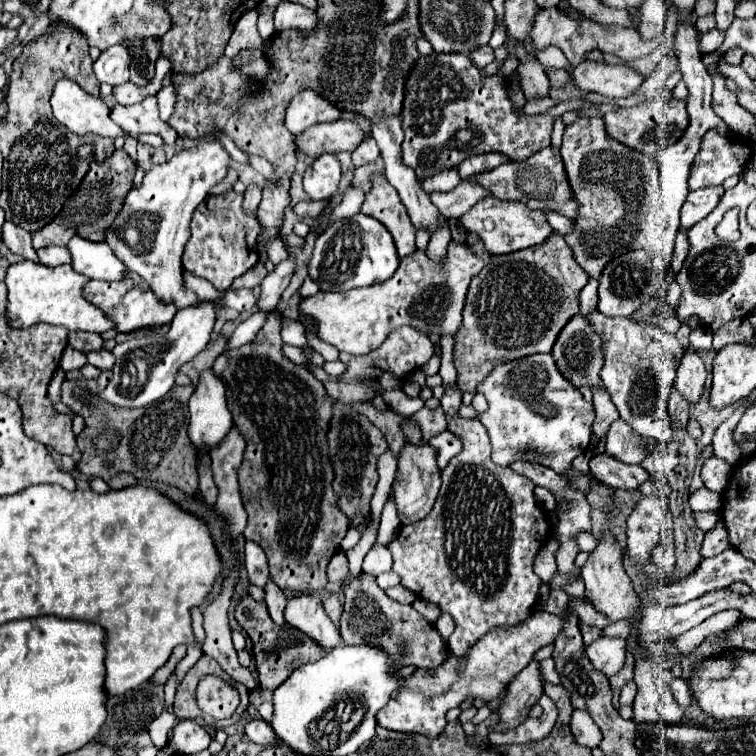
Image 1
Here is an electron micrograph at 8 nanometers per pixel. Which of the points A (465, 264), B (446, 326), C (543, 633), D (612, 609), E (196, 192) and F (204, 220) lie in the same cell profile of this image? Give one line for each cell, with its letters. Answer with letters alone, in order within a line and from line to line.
A B
C
D
E
F

